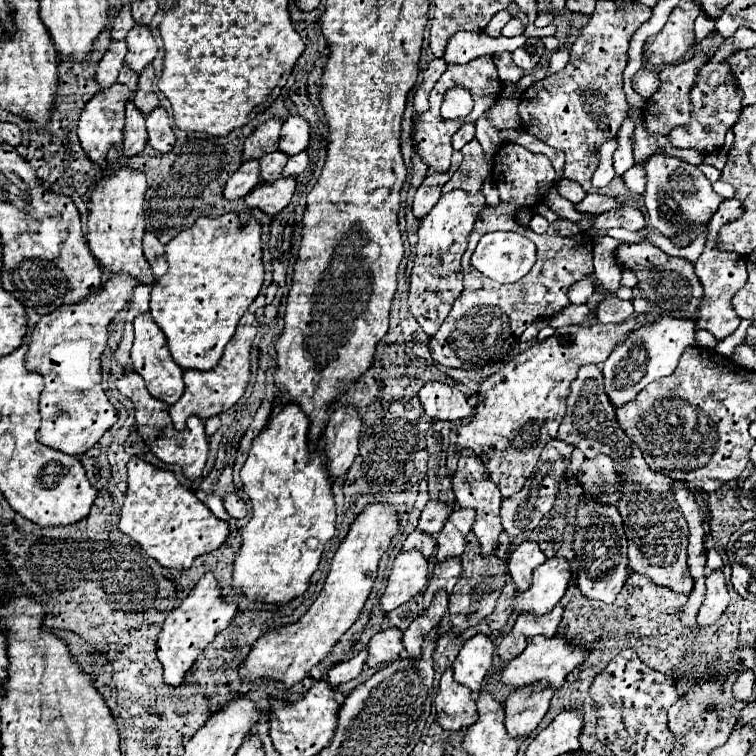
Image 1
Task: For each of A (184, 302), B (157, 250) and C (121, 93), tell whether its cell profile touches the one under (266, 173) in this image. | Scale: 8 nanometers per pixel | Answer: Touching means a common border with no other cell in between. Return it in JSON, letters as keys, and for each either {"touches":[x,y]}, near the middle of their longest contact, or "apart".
{"A":"apart","B":"apart","C":"apart"}

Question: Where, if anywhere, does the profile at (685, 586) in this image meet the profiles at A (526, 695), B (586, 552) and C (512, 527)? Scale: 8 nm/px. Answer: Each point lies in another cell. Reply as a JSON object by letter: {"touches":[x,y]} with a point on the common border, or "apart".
{"A":"apart","B":{"touches":[625,536]},"C":{"touches":[565,441]}}

